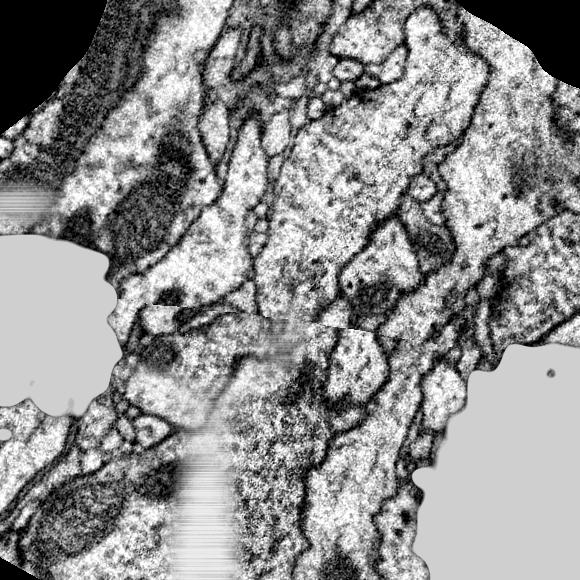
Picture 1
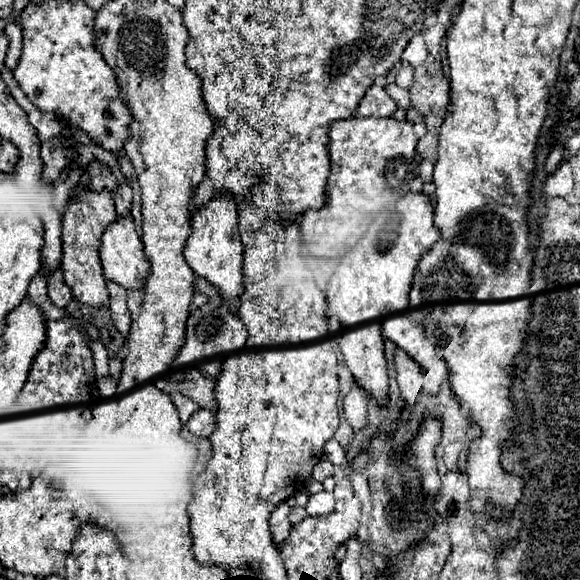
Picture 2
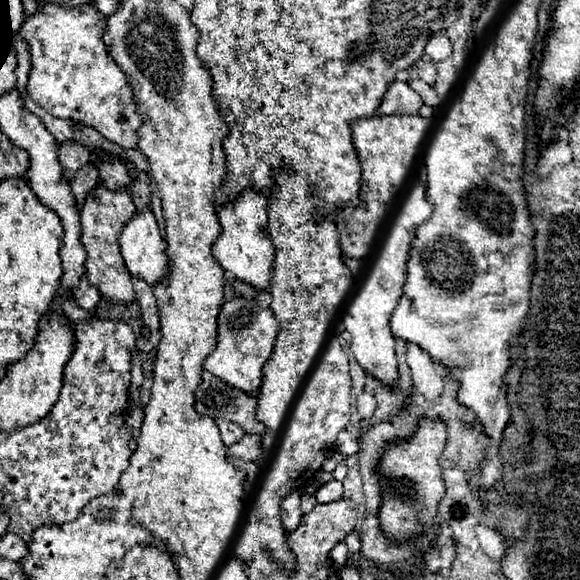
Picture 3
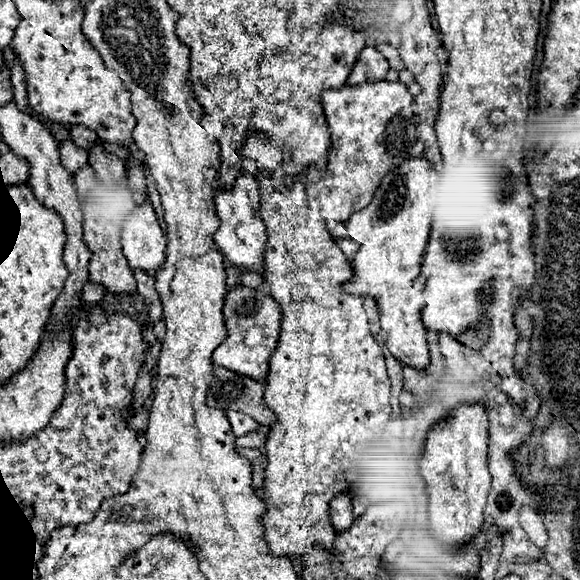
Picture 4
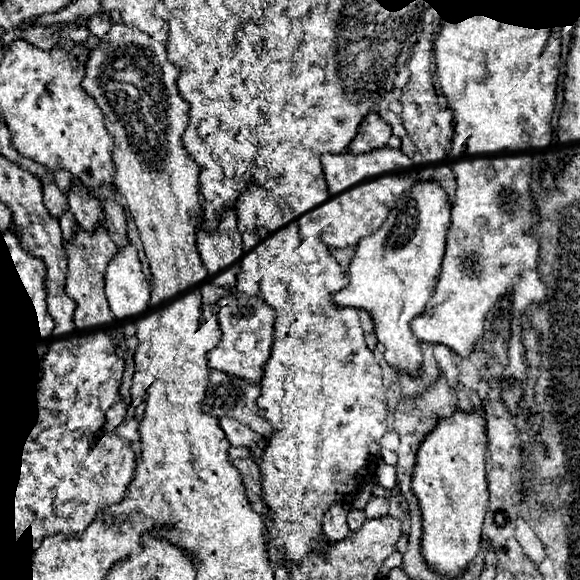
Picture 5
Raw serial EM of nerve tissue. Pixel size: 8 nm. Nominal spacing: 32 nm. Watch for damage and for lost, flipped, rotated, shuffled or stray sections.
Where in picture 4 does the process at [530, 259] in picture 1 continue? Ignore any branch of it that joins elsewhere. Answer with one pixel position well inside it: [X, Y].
[86, 454]

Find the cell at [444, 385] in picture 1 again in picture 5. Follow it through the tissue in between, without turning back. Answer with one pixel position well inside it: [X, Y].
[128, 292]

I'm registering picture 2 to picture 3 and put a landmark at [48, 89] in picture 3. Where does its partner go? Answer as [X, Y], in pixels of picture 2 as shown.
[36, 80]

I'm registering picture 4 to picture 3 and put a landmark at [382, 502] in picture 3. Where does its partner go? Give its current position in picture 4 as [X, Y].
[432, 500]

